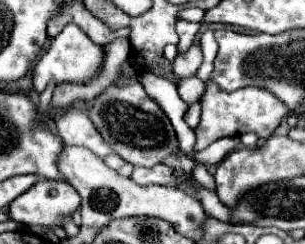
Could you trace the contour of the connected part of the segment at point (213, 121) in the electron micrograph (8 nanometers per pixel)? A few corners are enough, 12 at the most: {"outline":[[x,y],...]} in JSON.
{"outline":[[267,89],[201,97],[199,151],[253,131],[267,139],[289,113]]}

